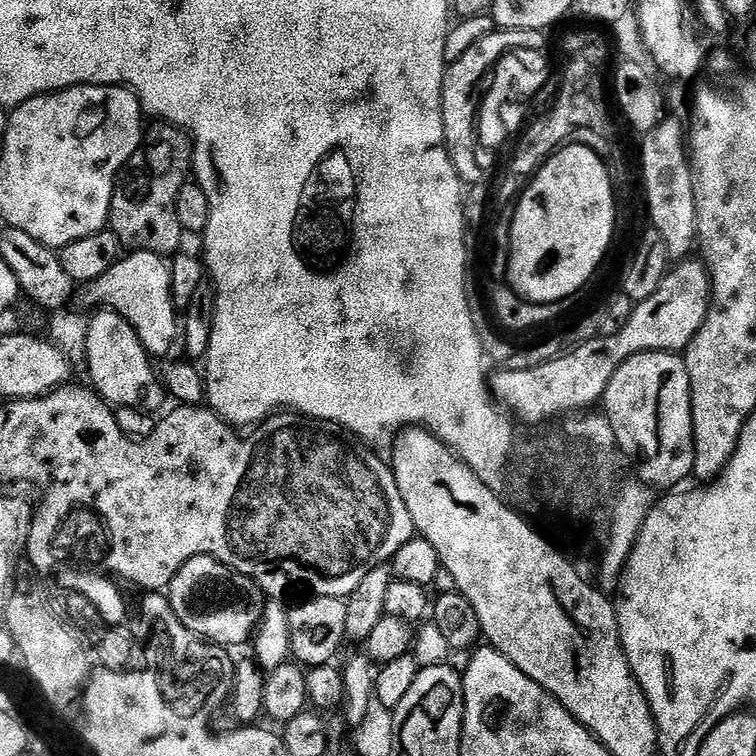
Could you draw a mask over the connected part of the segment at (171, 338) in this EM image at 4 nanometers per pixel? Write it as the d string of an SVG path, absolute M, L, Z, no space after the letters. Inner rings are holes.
M129 251L102 278L98 278L94 285L96 296L101 305L117 312L136 331L136 337L147 350L149 357L164 356L172 348L172 343L178 340L178 324L176 315L178 309L172 301L171 270L165 257L153 252Z

